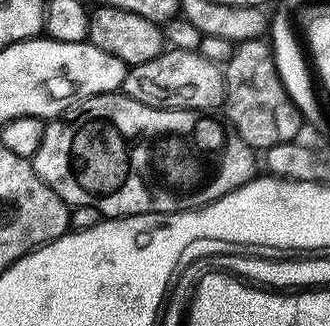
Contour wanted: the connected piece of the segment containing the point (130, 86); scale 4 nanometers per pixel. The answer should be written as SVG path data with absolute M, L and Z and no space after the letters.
M172 48L150 62L133 64L124 79L123 95L155 108L189 108L192 112L211 113L224 102L223 67L210 62L200 51Z

